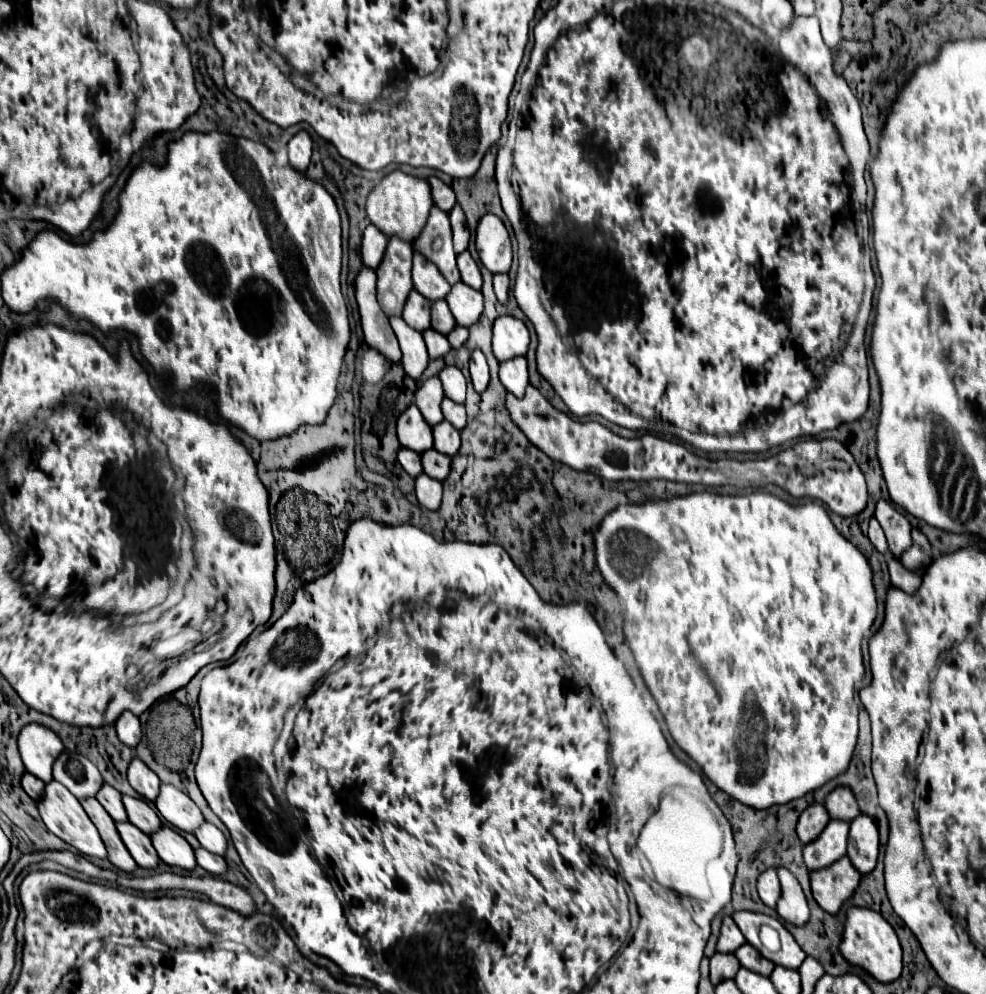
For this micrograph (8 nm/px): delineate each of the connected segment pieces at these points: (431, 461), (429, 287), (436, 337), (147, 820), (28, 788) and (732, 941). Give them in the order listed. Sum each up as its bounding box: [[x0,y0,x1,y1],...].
[[421,450,451,482],[411,254,451,302],[423,328,451,358],[123,796,161,834],[21,772,45,800],[717,916,745,952]]

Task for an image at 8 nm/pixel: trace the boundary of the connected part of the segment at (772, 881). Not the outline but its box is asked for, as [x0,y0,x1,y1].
[757,868,781,908]

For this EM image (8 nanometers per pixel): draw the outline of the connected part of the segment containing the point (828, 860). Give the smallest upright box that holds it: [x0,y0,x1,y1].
[803,820,847,872]

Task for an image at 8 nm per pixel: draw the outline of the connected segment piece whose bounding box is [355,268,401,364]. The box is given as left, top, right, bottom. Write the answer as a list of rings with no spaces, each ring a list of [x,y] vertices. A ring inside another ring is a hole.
[[[363,268],[355,280],[355,296],[359,304],[359,314],[361,314],[361,328],[363,328],[365,340],[369,342],[367,346],[375,348],[391,364],[397,364],[401,360],[401,350],[399,350],[397,338],[393,336],[393,330],[389,328],[387,316],[379,308],[375,290],[377,290],[375,272],[369,272],[369,268]]]

